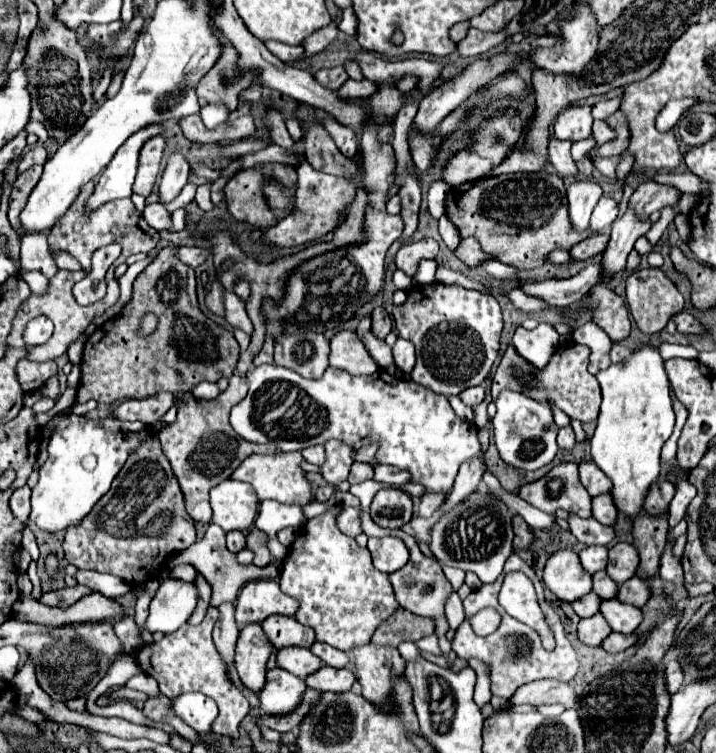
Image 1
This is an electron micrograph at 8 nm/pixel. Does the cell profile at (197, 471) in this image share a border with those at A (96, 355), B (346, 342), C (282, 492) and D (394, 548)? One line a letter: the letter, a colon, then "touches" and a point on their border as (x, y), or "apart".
A: touches (183, 392)
B: apart
C: touches (249, 456)
D: apart

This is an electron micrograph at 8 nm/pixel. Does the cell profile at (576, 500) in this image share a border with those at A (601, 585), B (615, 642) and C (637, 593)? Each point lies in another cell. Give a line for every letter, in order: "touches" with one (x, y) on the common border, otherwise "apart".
A: apart
B: apart
C: apart

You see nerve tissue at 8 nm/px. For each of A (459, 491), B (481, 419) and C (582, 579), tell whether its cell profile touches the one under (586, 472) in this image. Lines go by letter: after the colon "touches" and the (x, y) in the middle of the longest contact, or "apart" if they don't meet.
A: apart
B: apart
C: apart

